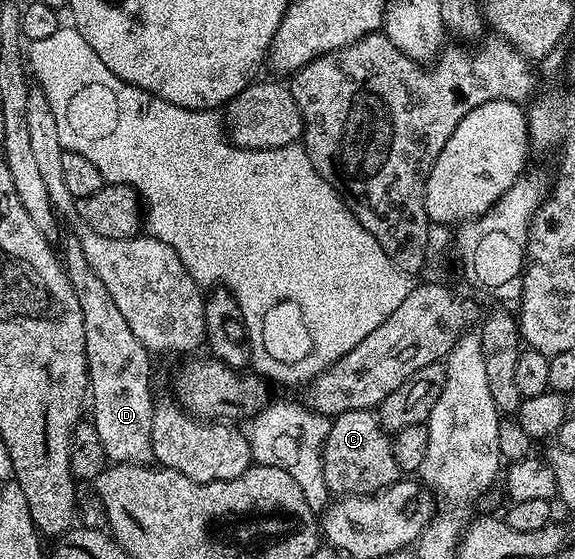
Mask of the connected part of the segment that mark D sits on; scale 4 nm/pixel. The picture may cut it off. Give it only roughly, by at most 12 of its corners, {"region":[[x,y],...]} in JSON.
{"region":[[76,237],[91,421],[110,463],[154,461],[151,352]]}

